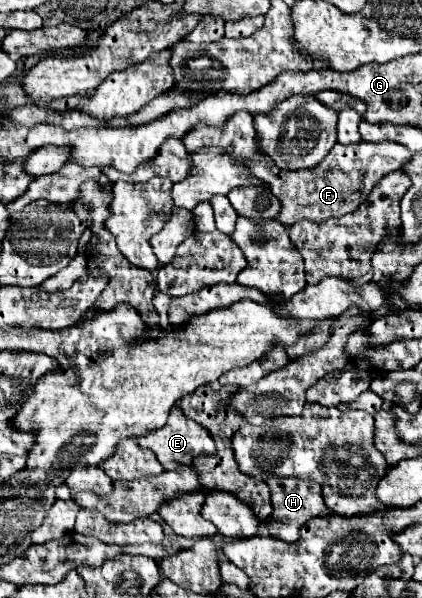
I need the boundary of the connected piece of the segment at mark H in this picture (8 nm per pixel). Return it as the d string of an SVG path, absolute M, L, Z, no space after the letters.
M275 476L267 478L267 486L271 490L271 504L273 504L273 514L269 520L275 520L275 524L267 524L267 530L271 536L281 538L285 542L297 542L299 540L299 528L305 526L311 518L333 514L323 502L321 488L311 486L311 484L313 484L311 480L295 480L295 478L275 480Z

